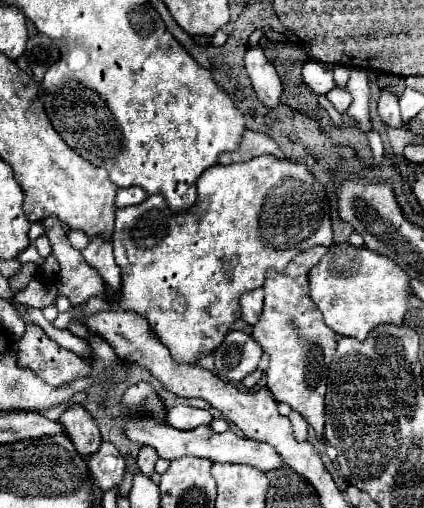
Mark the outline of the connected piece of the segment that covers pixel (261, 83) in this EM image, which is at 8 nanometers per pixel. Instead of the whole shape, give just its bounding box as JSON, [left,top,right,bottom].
[244,29,282,106]

